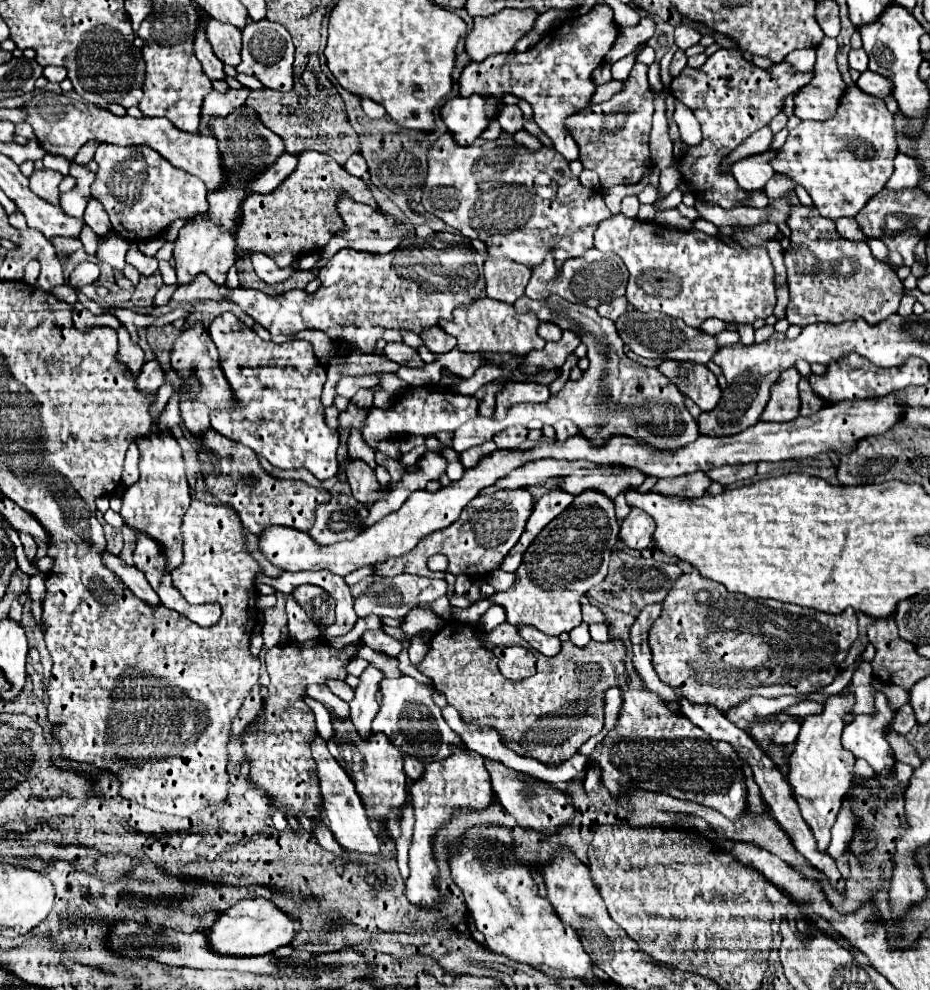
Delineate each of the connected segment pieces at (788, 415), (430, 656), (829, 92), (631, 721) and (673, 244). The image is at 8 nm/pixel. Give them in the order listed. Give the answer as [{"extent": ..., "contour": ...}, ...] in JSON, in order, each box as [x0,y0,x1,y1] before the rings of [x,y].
[{"extent":[761,367,801,421],"contour":[[[795,367],[779,375],[779,383],[771,387],[771,399],[761,413],[761,421],[791,421],[799,415],[799,383],[801,375]]]},{"extent":[417,623,629,763],"contour":[[[445,623],[429,639],[429,651],[417,669],[433,681],[435,689],[447,697],[449,705],[455,707],[465,721],[497,729],[501,741],[517,755],[535,757],[543,763],[571,759],[589,737],[603,729],[605,691],[629,685],[625,671],[627,649],[621,639],[609,639],[605,643],[591,641],[585,647],[563,641],[555,657],[533,651],[537,657],[537,673],[525,681],[501,677],[495,653],[489,645],[521,645],[527,649],[527,643],[509,623],[501,623],[493,631]]]},{"extent":[795,37,847,121],"contour":[[[825,37],[817,47],[815,75],[811,83],[799,89],[795,97],[795,115],[799,119],[823,121],[835,115],[839,107],[839,99],[847,89],[847,83],[843,81],[837,69],[835,53],[837,53],[837,41]]]},{"extent":[591,691,747,821],"contour":[[[625,691],[623,709],[613,731],[597,745],[591,761],[601,765],[601,779],[609,791],[615,783],[631,783],[641,789],[663,791],[677,799],[697,801],[737,821],[747,805],[743,765],[731,745],[711,739],[683,713],[675,713],[653,691]]]},{"extent":[595,219,775,327],"contour":[[[605,219],[595,231],[595,247],[613,251],[623,259],[629,269],[627,301],[639,311],[661,311],[683,319],[689,327],[699,327],[709,317],[717,317],[725,323],[753,323],[755,319],[767,319],[773,313],[775,271],[765,249],[735,251],[701,231],[675,231],[639,219]]]}]

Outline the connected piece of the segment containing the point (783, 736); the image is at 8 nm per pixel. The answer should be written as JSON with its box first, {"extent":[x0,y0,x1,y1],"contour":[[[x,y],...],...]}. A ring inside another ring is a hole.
{"extent":[771,717,801,747],"contour":[[[789,717],[789,719],[783,723],[783,727],[771,737],[771,741],[777,743],[777,745],[785,745],[785,747],[787,747],[787,745],[793,745],[795,739],[797,739],[799,729],[801,729],[799,717]]]}

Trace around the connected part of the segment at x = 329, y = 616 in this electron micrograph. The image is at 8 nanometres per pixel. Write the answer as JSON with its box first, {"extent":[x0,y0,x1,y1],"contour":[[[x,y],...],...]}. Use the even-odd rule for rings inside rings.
{"extent":[293,585,335,631],"contour":[[[299,585],[293,589],[297,603],[305,609],[307,617],[323,631],[327,625],[335,623],[335,599],[327,595],[321,587]]]}

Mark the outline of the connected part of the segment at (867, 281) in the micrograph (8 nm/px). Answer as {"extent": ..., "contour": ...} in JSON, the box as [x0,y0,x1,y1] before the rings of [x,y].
{"extent":[785,207,905,327],"contour":[[[795,207],[787,225],[791,227],[791,247],[785,251],[791,291],[787,321],[791,325],[805,327],[821,321],[843,323],[857,317],[867,319],[867,323],[879,323],[897,313],[905,287],[889,265],[871,255],[867,243],[837,241],[841,237],[835,229],[835,221],[825,219],[815,209],[807,207]]]}

